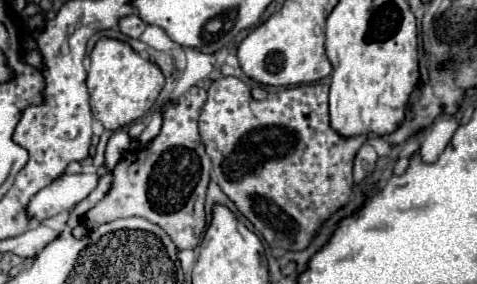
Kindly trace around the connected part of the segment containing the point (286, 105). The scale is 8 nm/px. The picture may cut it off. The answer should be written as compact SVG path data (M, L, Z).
M219 78L209 90L209 98L201 110L199 134L213 162L211 178L235 202L239 212L277 248L305 250L317 236L325 220L341 210L351 196L351 164L365 142L365 136L343 138L329 124L327 84L301 84L271 94L265 100L255 100L251 90L239 78Z

